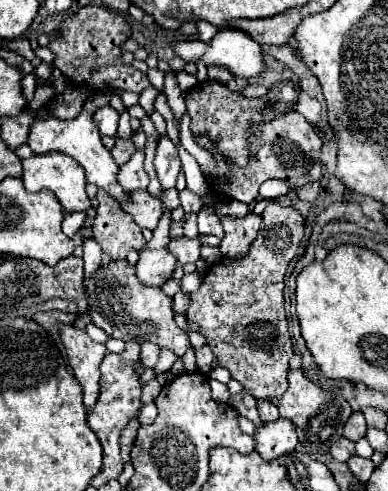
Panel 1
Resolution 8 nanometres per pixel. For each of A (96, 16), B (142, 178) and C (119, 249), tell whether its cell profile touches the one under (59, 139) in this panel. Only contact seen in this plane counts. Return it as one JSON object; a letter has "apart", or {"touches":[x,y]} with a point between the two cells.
{"A":{"touches":[105,89]},"B":{"touches":[120,184]},"C":{"touches":[110,195]}}

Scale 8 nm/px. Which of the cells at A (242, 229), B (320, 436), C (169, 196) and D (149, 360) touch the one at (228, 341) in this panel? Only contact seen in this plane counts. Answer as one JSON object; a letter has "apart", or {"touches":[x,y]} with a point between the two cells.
{"A":{"touches":[247,249]},"B":{"touches":[287,384]},"C":"apart","D":"apart"}

